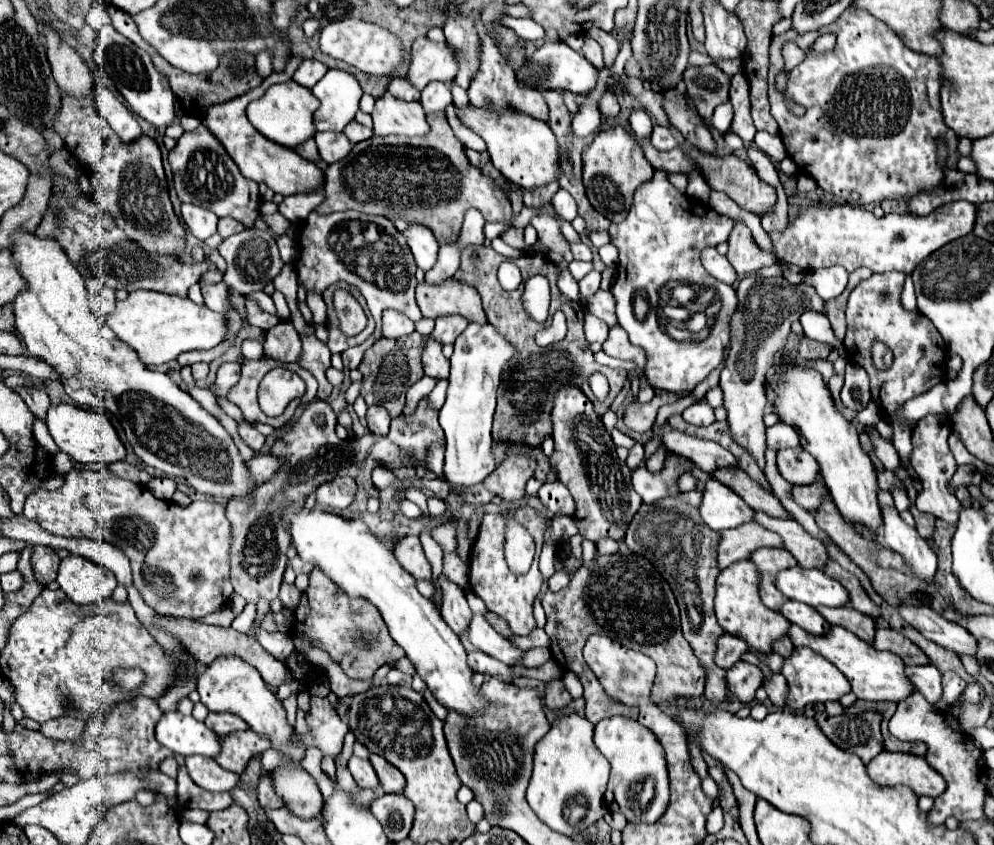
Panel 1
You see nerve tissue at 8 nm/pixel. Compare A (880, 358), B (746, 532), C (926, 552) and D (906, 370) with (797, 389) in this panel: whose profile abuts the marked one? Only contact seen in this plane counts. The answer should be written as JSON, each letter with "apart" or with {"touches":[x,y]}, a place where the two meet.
{"A":"apart","B":"apart","C":{"touches":[882,524]},"D":"apart"}

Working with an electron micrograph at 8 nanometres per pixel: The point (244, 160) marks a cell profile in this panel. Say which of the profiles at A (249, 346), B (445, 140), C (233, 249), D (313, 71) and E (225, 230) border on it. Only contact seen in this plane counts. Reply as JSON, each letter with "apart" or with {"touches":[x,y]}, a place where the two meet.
{"A":"apart","B":{"touches":[323,178]},"C":"apart","D":{"touches":[296,69]},"E":"apart"}

